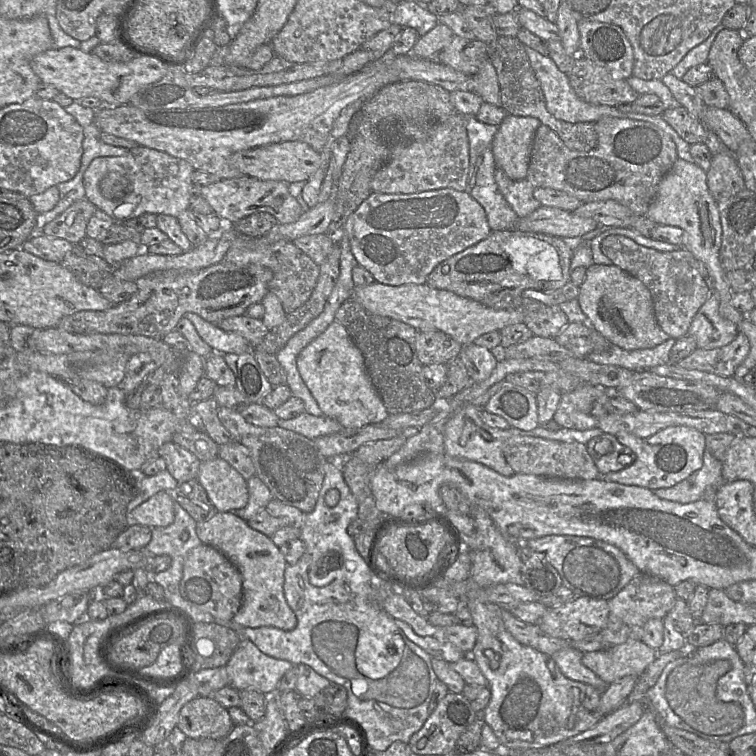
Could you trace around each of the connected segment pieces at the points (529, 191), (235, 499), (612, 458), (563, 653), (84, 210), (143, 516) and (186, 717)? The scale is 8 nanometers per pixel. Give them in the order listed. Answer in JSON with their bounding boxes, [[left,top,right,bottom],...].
[[495,168,541,218],[197,457,248,512],[586,432,635,476],[551,647,608,690],[41,197,96,244],[127,491,175,529],[176,696,233,740]]

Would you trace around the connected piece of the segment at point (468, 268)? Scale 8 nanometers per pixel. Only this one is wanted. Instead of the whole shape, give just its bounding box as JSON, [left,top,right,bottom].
[426,229,590,309]

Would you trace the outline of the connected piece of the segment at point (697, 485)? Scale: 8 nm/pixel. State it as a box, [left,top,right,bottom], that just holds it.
[652,449,722,504]

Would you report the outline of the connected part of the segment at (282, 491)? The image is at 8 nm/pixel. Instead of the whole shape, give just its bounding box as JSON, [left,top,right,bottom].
[217,407,328,513]

